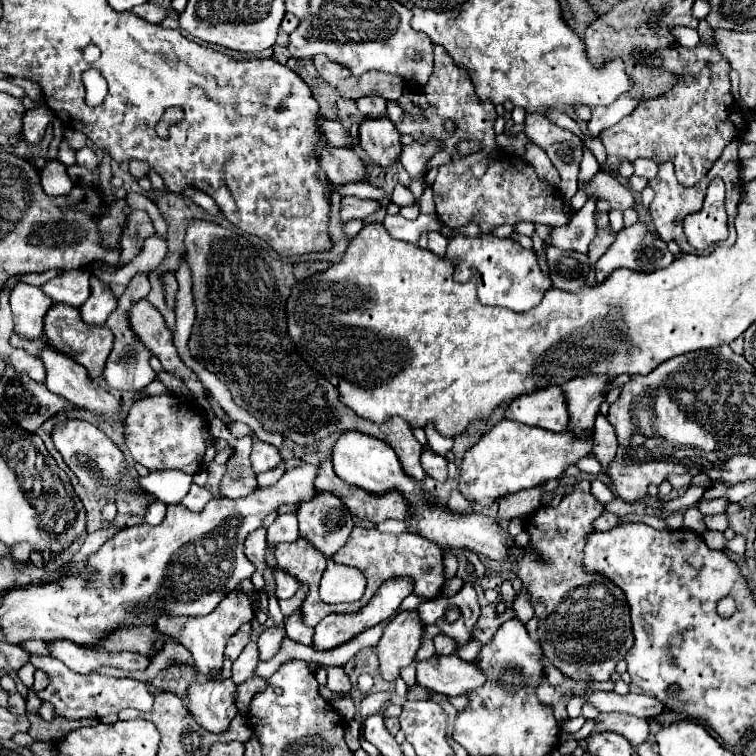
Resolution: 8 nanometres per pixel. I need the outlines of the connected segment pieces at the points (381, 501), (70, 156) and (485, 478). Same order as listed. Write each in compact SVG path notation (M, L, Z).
M329 459L325 463L321 463L321 467L319 467L315 487L337 495L355 517L367 519L371 523L381 523L385 519L407 521L411 517L411 509L407 507L403 493L399 493L399 491L389 491L389 493L381 493L381 495L365 493L365 489L357 489L355 485L341 481L335 475Z
M65 137L61 139L59 153L57 153L57 159L59 159L63 165L67 165L67 167L75 163L75 151L69 147L69 143L67 143L67 139L65 139Z
M503 419L465 453L459 475L459 491L471 501L491 505L495 499L507 493L517 493L521 489L543 485L551 479L561 479L567 467L575 465L581 457L589 457L593 447L593 433L575 435L571 429L553 433L541 427Z

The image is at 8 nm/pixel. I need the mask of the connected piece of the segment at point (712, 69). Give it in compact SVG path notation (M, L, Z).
M699 43L693 49L673 45L669 49L657 49L653 53L633 51L637 63L663 67L671 71L677 83L657 99L639 103L639 107L617 125L605 129L599 139L607 151L607 167L619 169L623 161L635 161L639 157L661 161L671 161L679 183L691 187L699 183L713 163L721 157L725 145L741 139L745 131L745 117L731 97L729 85L729 63L721 57L721 51L713 45Z

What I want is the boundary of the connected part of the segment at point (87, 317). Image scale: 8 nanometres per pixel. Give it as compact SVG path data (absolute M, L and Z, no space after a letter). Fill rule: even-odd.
M91 277L91 295L89 299L79 307L81 317L89 325L105 325L107 317L115 311L117 299L113 297L111 289L101 283L97 277Z

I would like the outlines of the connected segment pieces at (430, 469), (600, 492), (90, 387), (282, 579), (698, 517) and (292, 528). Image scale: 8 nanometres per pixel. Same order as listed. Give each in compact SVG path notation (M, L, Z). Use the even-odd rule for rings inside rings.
M423 451L421 455L421 465L425 469L425 473L437 481L447 481L449 475L447 475L447 459L437 455L437 453L431 453L431 451Z
M598 479L591 483L591 493L599 502L603 504L608 504L615 498L612 490Z
M49 345L45 347L41 359L45 361L45 367L47 367L45 385L47 385L47 389L49 389L51 393L65 397L69 403L73 403L73 405L77 405L77 407L83 407L83 409L89 409L91 413L101 415L105 421L107 421L107 419L113 421L113 423L121 421L121 403L119 403L119 399L115 399L109 391L105 391L103 387L99 387L95 381L91 381L91 379L87 377L87 371L85 371L83 365L79 365L77 361L73 361L69 355L63 355L63 353L51 349Z
M275 571L273 579L275 579L275 585L277 585L277 589L275 589L277 599L289 599L299 589L299 583L293 581L293 577L287 575L287 573L283 573L283 571Z
M689 507L683 515L683 527L697 533L697 535L703 535L705 533L705 523L703 523L703 515L697 507Z
M295 513L279 515L277 521L267 529L267 543L271 545L279 545L285 541L297 541L297 539L299 539L299 529L297 529Z

